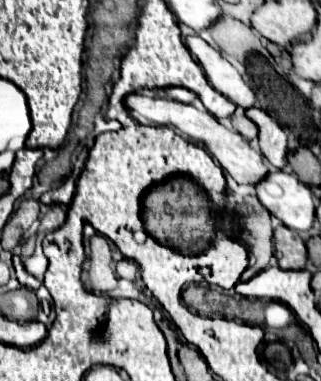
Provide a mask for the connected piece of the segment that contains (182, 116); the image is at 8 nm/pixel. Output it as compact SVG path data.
M129 94L125 98L125 106L139 114L141 118L159 124L159 126L167 126L173 128L175 132L181 132L183 136L203 144L205 148L213 148L215 152L221 152L221 166L239 182L239 184L255 184L259 182L263 176L267 176L267 166L263 164L263 156L259 150L251 148L251 144L237 132L225 128L217 118L213 118L207 110L199 110L191 104L179 104L173 100L163 100L163 98L147 98L147 96L139 96L139 94Z

